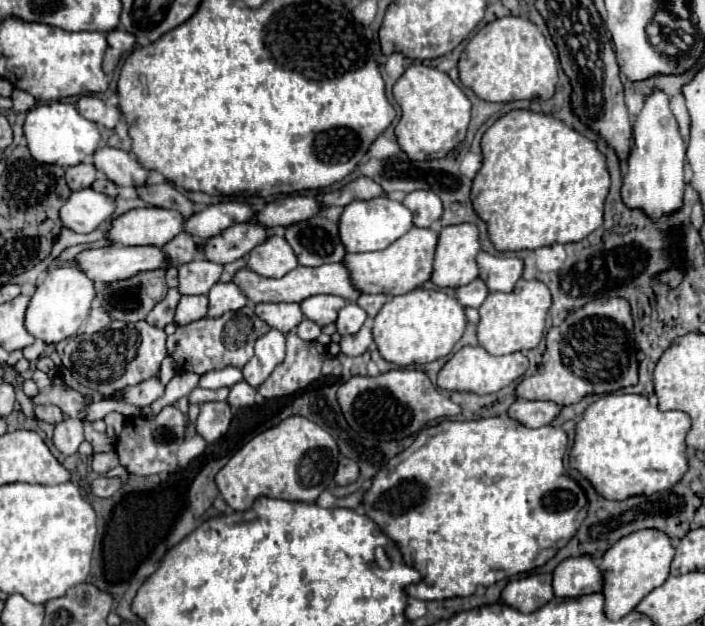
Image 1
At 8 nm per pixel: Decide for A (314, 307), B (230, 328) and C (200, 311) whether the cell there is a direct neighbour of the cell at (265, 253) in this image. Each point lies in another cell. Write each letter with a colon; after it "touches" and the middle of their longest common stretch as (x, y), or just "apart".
A: apart
B: apart
C: apart

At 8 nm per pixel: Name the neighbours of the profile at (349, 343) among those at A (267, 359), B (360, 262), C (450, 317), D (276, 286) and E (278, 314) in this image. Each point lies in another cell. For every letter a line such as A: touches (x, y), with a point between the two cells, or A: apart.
A: apart
B: apart
C: touches (372, 333)
D: apart
E: apart

